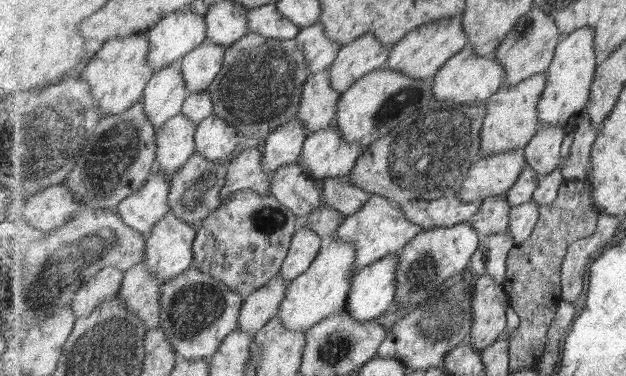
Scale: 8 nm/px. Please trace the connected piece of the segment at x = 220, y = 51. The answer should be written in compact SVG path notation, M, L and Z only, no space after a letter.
M207 38L202 45L183 57L180 66L189 94L208 90L214 83L216 76L222 71L227 48Z

